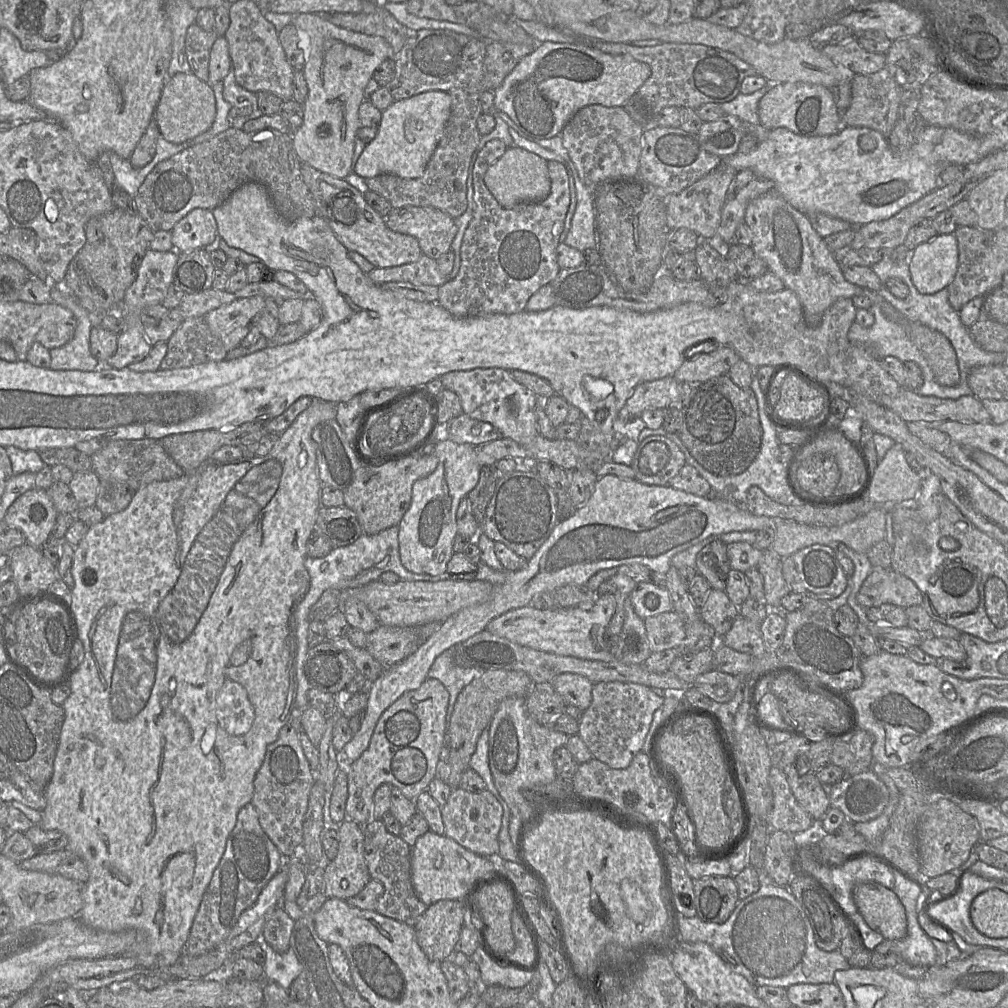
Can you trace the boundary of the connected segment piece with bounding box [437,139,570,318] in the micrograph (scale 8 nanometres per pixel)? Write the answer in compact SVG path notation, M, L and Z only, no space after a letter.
M492 139L478 151L473 164L474 211L463 235L459 272L438 288L437 303L456 318L522 312L530 297L561 270L556 248L570 203L568 172L562 163L548 161L551 189L547 198L504 208L489 191L484 175L507 148L502 140Z

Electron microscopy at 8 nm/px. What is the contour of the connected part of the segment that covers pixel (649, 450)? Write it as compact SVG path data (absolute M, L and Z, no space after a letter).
M649 436L637 447L631 467L635 479L648 485L668 485L686 464L679 447L665 436Z

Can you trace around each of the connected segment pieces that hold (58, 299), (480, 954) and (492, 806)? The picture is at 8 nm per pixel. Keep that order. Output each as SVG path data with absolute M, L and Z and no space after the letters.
M54 285L51 288L51 297L52 303L73 313L77 326L73 338L68 343L50 350L49 368L55 371L92 372L97 370L100 363L90 351L90 333L95 324L95 318L62 285Z
M478 935L477 940L479 946L471 956L471 960L480 969L483 986L501 985L507 988L522 988L531 982L533 974L500 964L488 954Z
M453 788L448 801L441 808L445 834L469 851L480 856L497 856L498 835L502 826L503 808L495 796L486 790L478 793Z

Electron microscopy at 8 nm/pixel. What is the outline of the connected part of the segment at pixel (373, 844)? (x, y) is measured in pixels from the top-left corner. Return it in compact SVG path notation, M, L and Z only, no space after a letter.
M373 819L362 826L364 834L364 858L371 879L383 884L384 892L378 899L375 911L404 922L410 926L416 924L427 906L417 897L411 881L411 847L399 836L387 831L382 819Z

